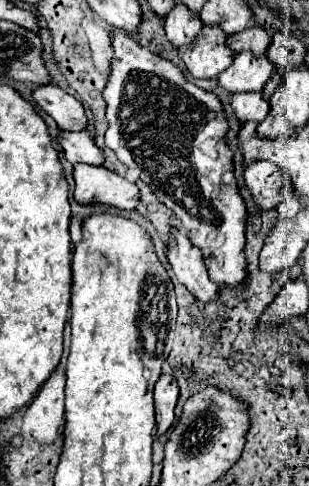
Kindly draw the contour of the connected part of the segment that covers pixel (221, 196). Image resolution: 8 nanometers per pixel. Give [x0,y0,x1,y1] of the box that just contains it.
[103,32,247,286]

